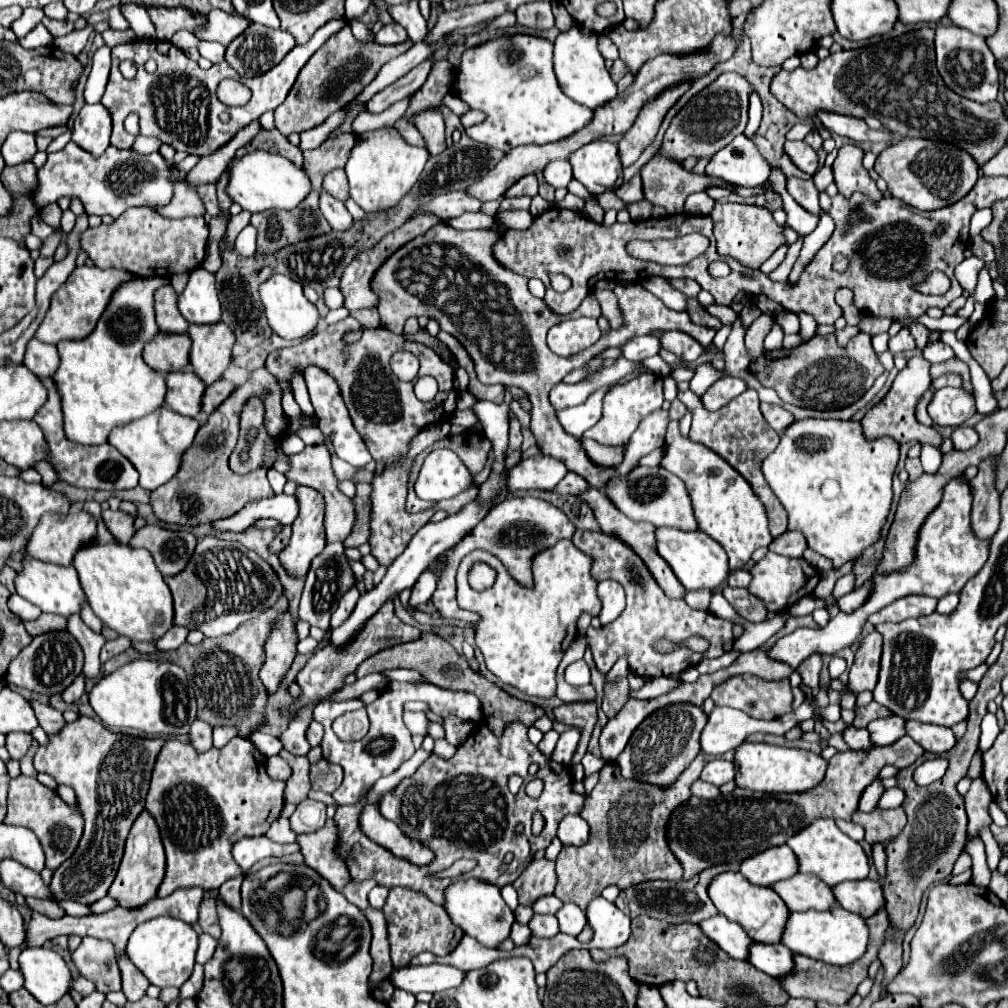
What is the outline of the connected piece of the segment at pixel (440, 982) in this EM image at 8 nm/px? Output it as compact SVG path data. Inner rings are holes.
M430 964L430 966L412 966L400 968L390 974L390 982L396 988L408 990L412 994L420 992L440 992L448 988L456 988L466 978L464 970L452 968L448 964Z

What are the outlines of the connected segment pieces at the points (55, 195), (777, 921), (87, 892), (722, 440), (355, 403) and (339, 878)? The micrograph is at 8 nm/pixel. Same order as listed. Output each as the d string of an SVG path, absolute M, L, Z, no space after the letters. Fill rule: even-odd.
M68 142L60 152L48 154L48 162L38 170L40 208L56 202L60 196L78 196L88 214L110 214L118 218L124 210L132 206L162 206L172 198L172 180L184 178L184 174L174 174L170 164L158 154L138 156L132 150L110 148L100 156L92 158L86 150L80 150L74 142Z
M724 872L712 880L708 894L710 894L714 906L718 908L718 912L722 916L726 916L728 920L740 924L754 942L762 942L762 944L780 944L782 942L790 910L782 902L782 898L776 892L772 892L772 888L750 884L738 872Z
M80 716L76 722L66 724L58 736L50 736L48 746L38 748L34 768L50 774L58 784L74 788L84 818L84 834L76 852L60 868L56 868L50 882L56 898L100 900L106 896L118 872L126 836L134 820L144 810L152 768L162 746L162 738L148 740L114 734L100 722Z
M750 390L750 392L742 392L740 396L736 396L734 400L730 400L726 406L710 412L704 410L702 406L698 408L698 404L702 402L702 396L694 394L694 392L680 392L678 398L686 404L686 408L692 412L692 428L690 428L690 440L696 444L704 444L706 448L714 450L718 456L722 456L734 470L738 470L754 488L754 492L758 494L758 498L764 502L766 512L768 512L768 520L770 520L770 534L776 538L780 534L784 534L788 530L788 514L784 510L784 506L780 504L780 500L776 498L776 494L772 492L772 488L768 486L768 482L764 480L762 472L760 472L760 462L778 446L778 434L766 426L762 414L760 414L760 400L758 400L758 392Z
M326 328L324 332L316 332L314 336L292 348L274 350L266 358L268 372L272 372L280 382L288 382L288 374L292 370L306 370L308 366L320 366L338 382L352 424L364 438L374 462L384 462L384 466L406 458L412 440L420 434L422 428L426 428L428 424L448 420L456 410L458 390L454 386L454 368L444 364L434 350L418 346L416 342L402 340L402 336L396 336L386 328ZM356 330L362 332L362 338L358 342L348 344L346 354L338 354L338 348L342 346L342 336ZM396 350L412 352L420 360L420 376L430 374L438 380L440 390L432 402L420 402L412 390L414 382L402 382L394 376L388 360Z
M328 818L326 824L312 834L300 834L298 844L306 864L314 868L320 876L328 878L328 882L332 882L336 890L342 890L344 884L350 880L350 874L346 864L334 854L334 846L336 846L334 820Z

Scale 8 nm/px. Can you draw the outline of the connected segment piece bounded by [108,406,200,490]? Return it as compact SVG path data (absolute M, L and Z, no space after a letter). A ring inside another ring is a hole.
M160 406L152 414L130 422L128 426L120 426L112 430L108 442L116 446L140 472L140 486L146 490L156 490L158 486L172 480L182 464L182 454L194 444L194 436L200 428L200 422L194 418L184 418L174 410Z

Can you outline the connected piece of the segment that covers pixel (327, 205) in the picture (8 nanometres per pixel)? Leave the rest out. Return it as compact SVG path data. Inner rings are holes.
M320 192L320 210L324 214L324 218L330 222L330 226L334 230L350 230L352 228L352 216L348 214L346 206L342 202L336 202L330 194Z

